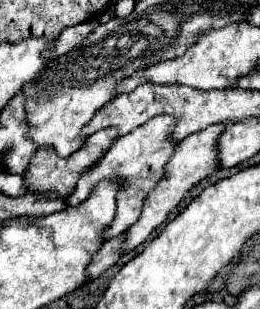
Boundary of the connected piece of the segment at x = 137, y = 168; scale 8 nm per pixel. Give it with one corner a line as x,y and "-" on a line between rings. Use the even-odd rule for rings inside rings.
164,114
164,116
152,118
148,124
142,124
140,128
136,128
136,130
128,132
126,136
118,138
112,144
112,148
86,174
82,174
74,192
66,198
66,206
78,206
78,202
82,202
92,192
96,182
100,182
104,178
116,178
116,182
120,184
118,194
116,194
118,208
116,208
114,220
104,228
102,240
110,240
114,236
120,236
122,232
126,232
138,220
142,204
144,204
144,196
148,196
148,192
162,178
164,164
168,162
168,158
172,156
172,150
176,148
176,144
170,140
174,124
176,124
174,118

